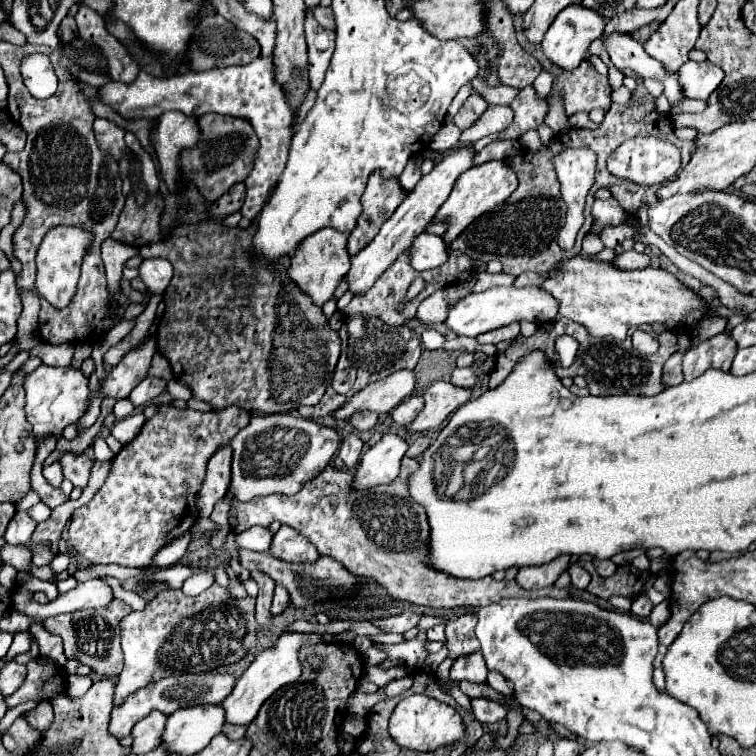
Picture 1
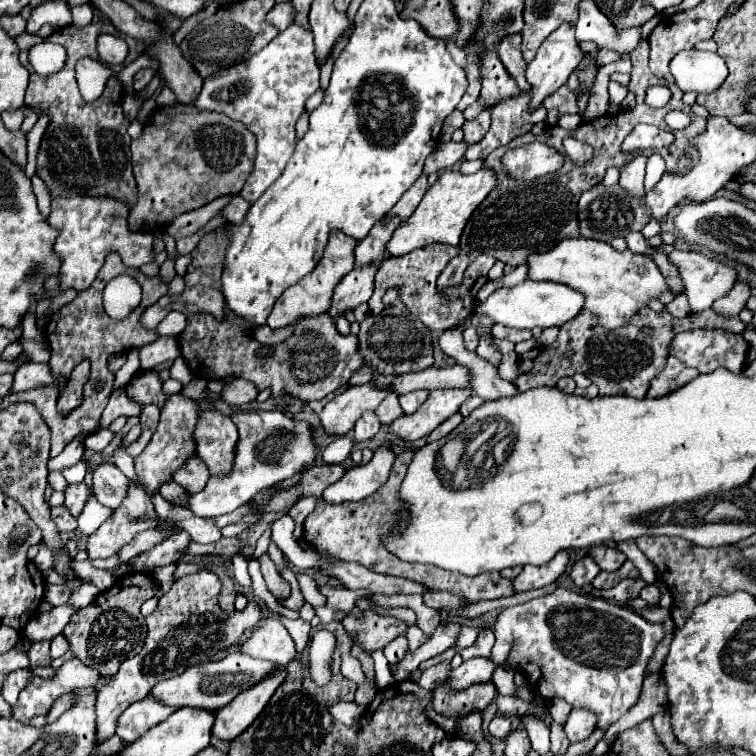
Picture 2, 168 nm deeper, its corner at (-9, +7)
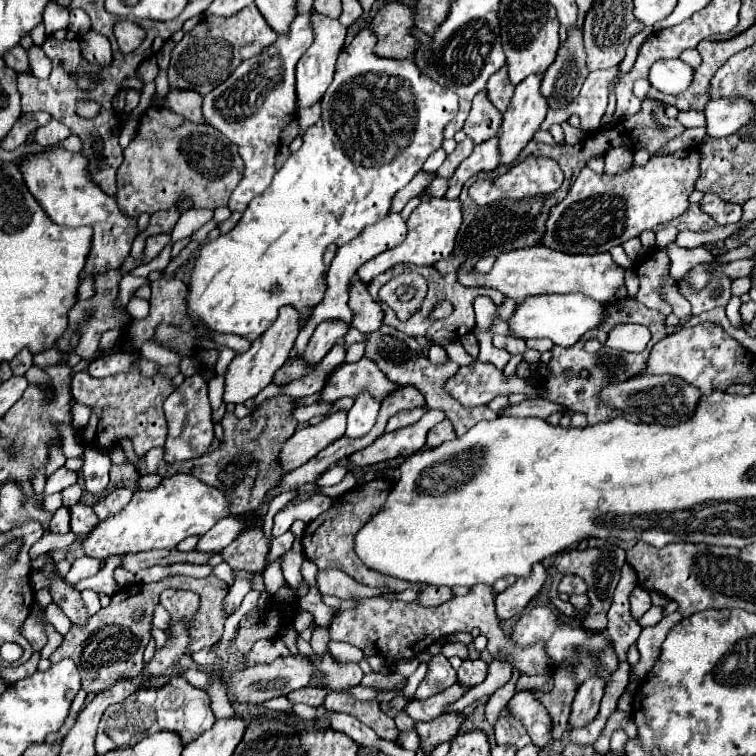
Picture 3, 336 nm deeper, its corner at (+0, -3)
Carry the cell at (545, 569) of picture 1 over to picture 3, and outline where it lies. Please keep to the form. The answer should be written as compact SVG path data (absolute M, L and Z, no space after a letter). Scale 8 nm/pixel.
M535 563L529 577L517 579L515 585L511 585L509 589L505 589L497 595L497 599L495 599L497 617L509 619L509 617L521 613L527 607L527 603L541 591L545 579L547 579L547 569L543 567L543 563Z

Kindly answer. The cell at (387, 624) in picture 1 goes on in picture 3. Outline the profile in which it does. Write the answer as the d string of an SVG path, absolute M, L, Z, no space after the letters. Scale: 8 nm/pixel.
M331 653L323 655L323 663L319 665L319 671L327 675L325 685L331 691L343 691L347 687L359 685L359 681L363 679L363 671L359 663L339 663L333 659Z

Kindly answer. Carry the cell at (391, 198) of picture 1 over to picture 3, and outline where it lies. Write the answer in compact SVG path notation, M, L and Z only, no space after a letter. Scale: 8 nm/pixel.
M355 275L349 285L349 307L353 311L351 325L355 329L359 329L361 333L375 331L381 327L383 309L371 299L367 285L363 285L363 281L359 281L359 275Z

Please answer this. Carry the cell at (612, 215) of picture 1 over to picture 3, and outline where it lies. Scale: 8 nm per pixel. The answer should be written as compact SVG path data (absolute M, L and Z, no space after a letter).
M689 147L667 155L655 155L645 167L631 167L621 175L597 175L583 167L567 197L551 209L541 245L563 253L603 253L641 231L653 231L681 217L689 209L689 195L699 177L701 149Z

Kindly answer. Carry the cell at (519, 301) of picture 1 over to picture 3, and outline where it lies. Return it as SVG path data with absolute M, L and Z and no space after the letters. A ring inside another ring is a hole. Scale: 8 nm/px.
M533 295L523 299L513 315L509 317L507 325L513 337L519 339L533 339L533 337L549 337L555 345L571 347L585 331L595 329L603 321L603 305L593 303L593 299L587 299L585 295ZM531 333L531 335L521 335Z

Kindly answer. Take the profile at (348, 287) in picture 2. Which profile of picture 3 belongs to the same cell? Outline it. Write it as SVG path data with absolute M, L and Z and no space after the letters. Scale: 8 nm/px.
M325 319L323 323L317 325L303 357L309 361L309 363L319 363L327 351L343 339L343 335L347 333L349 325L343 321L343 319Z

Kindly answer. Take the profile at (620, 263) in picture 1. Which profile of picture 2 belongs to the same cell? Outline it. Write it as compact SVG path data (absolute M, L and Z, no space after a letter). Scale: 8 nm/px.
M676 249L668 257L682 275L692 313L710 307L718 297L726 295L732 289L738 275L736 269L698 251Z

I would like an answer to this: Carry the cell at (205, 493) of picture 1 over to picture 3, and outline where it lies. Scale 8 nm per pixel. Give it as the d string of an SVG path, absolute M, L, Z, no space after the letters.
M199 373L187 377L183 381L183 385L179 385L167 397L163 409L165 409L167 423L169 423L169 435L167 435L167 443L165 443L165 461L167 463L189 461L189 459L197 459L197 457L203 457L205 453L209 453L211 443L215 439L215 431L213 431L211 407L209 407L209 399L207 399L207 381Z

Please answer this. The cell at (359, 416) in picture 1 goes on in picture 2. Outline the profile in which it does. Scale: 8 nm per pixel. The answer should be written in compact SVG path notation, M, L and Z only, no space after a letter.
M390 393L390 395L380 403L380 407L376 409L376 413L378 413L378 417L380 417L380 421L382 421L384 425L390 425L394 419L402 417L404 411L400 409L398 395L396 395L396 393Z

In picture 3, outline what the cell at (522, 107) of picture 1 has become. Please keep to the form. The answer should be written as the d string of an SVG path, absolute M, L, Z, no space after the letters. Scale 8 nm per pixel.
M497 137L475 145L473 153L457 167L457 171L453 173L453 177L449 179L449 189L445 193L447 199L457 199L465 181L473 175L477 175L479 171L491 171L499 165L499 145L497 145Z

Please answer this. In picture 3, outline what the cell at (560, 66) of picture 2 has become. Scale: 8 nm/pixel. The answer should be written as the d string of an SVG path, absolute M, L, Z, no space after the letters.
M537 73L537 75L529 75L527 79L523 79L515 87L515 95L511 99L509 109L503 113L503 125L501 125L501 131L499 131L501 163L513 163L517 159L519 151L531 141L533 133L539 129L539 125L543 123L543 119L549 111L549 103L541 95L541 81L543 81L543 73Z

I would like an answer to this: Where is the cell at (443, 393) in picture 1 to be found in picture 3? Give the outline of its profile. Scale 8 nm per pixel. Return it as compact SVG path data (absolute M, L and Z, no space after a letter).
M427 409L427 413L413 425L393 431L393 433L383 433L379 439L375 439L369 447L355 451L349 459L351 463L363 467L363 465L373 465L397 457L409 457L411 453L419 451L425 445L425 437L431 427L441 423L445 419L445 413L439 409Z

